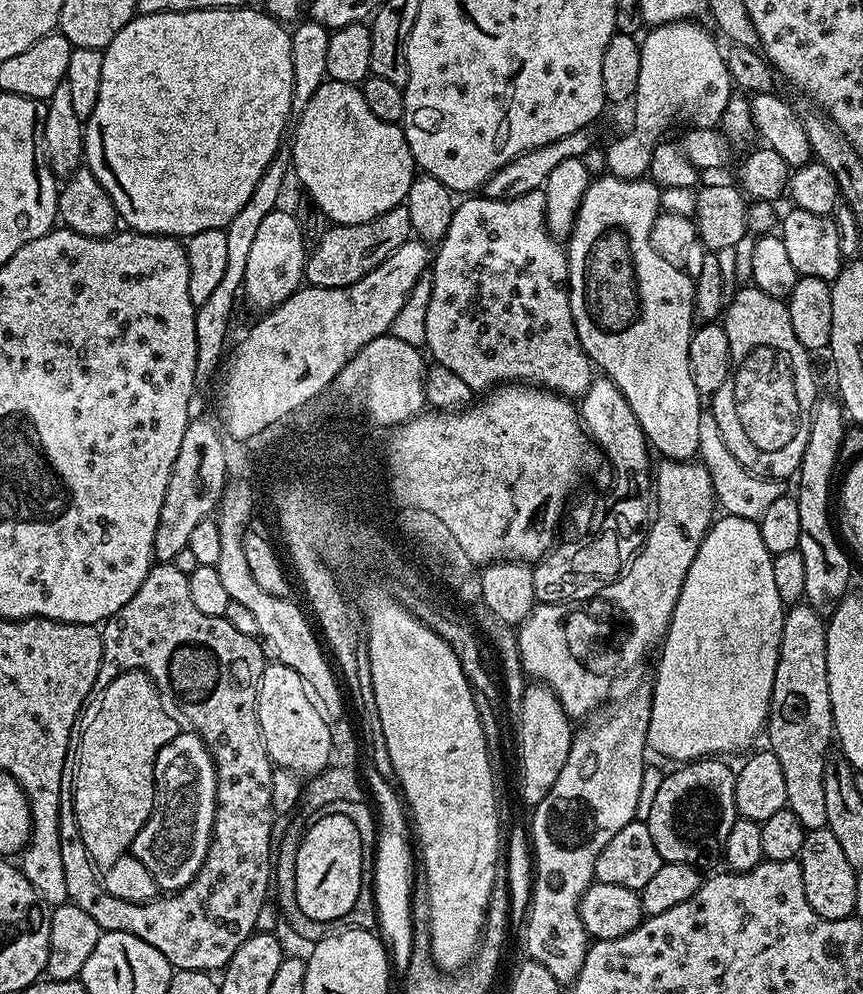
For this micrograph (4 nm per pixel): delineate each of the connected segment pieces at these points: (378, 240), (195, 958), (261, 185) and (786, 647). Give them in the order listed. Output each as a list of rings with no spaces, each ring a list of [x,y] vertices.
[[[407,207],[386,210],[386,214],[378,214],[370,222],[361,224],[337,224],[329,227],[320,240],[311,245],[304,262],[305,281],[313,288],[345,288],[370,274],[398,246],[413,239],[410,226],[410,214]]]
[[[171,562],[153,563],[142,586],[138,586],[138,594],[134,594],[134,598],[130,598],[130,602],[126,602],[118,614],[106,621],[102,635],[104,661],[98,670],[96,688],[104,688],[120,673],[133,670],[145,672],[152,679],[160,691],[160,697],[193,724],[191,727],[194,732],[200,736],[212,755],[217,778],[216,813],[212,841],[204,864],[182,891],[161,895],[161,900],[153,898],[144,904],[118,898],[115,892],[98,879],[98,869],[89,858],[89,851],[78,830],[74,814],[78,756],[75,751],[69,750],[62,762],[60,783],[60,826],[66,830],[66,862],[62,866],[66,877],[66,894],[70,903],[86,910],[86,914],[90,914],[90,918],[94,918],[94,922],[98,922],[104,932],[129,932],[134,934],[134,938],[142,938],[142,942],[150,942],[150,946],[154,946],[162,958],[172,963],[173,969],[212,974],[215,968],[223,969],[230,958],[234,958],[238,946],[242,946],[242,942],[246,942],[246,938],[257,931],[258,914],[262,914],[262,906],[269,903],[270,885],[273,883],[274,845],[271,828],[274,813],[270,798],[270,778],[274,765],[260,733],[256,709],[256,692],[260,689],[266,663],[264,649],[257,637],[234,630],[234,626],[230,626],[224,617],[201,614],[190,598],[188,576],[182,574],[182,570],[175,568]]]
[[[280,149],[274,159],[271,160],[270,166],[258,180],[254,188],[254,193],[242,210],[234,216],[225,228],[226,232],[226,269],[222,274],[221,281],[218,282],[217,288],[206,298],[205,302],[197,305],[195,314],[195,380],[197,385],[204,386],[212,376],[218,366],[218,360],[224,350],[224,344],[230,330],[230,320],[234,312],[234,304],[243,289],[247,255],[250,254],[251,243],[254,242],[255,235],[258,234],[259,223],[270,212],[277,209],[277,204],[281,194],[286,174],[289,175],[291,169],[291,153],[287,149]]]
[[[807,602],[793,604],[785,611],[766,725],[766,737],[772,743],[770,750],[782,762],[786,778],[786,806],[808,832],[828,826],[824,771],[830,755],[828,747],[834,744],[834,729],[826,670],[827,633],[822,612]]]

